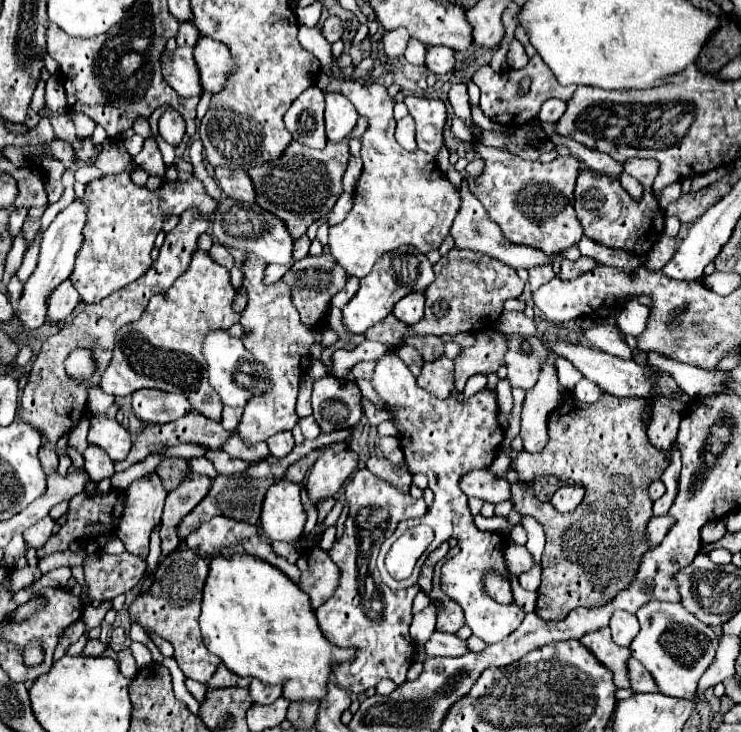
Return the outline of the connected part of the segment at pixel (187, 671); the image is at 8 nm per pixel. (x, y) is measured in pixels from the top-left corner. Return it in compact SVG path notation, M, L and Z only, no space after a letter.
M175 550L163 556L163 562L155 570L155 580L151 588L139 594L129 606L131 622L137 622L147 634L159 634L163 640L171 642L175 648L175 660L187 678L207 684L215 674L221 660L213 656L199 632L201 614L201 592L209 576L207 562L193 550Z

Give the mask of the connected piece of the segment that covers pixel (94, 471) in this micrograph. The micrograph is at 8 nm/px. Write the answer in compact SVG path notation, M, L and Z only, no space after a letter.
M89 446L85 450L85 456L93 456L87 464L87 474L93 480L105 480L105 478L113 478L115 470L113 470L113 462L109 462L109 456L105 454L105 450L101 450L99 446Z

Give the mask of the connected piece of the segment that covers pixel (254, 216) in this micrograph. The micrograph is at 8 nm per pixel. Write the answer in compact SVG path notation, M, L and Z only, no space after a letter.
M225 198L217 204L215 214L215 238L227 246L227 248L237 248L241 252L251 252L265 262L275 262L275 264L291 264L293 262L293 246L295 238L289 234L285 222L277 218L275 214L263 210L257 204L247 204L239 202L233 198Z

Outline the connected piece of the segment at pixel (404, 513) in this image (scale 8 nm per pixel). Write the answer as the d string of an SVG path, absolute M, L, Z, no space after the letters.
M361 468L345 486L345 498L349 504L349 518L345 532L335 540L329 550L333 562L341 566L341 582L337 594L333 594L323 606L315 610L323 634L339 646L357 646L355 660L335 668L339 686L353 694L363 694L367 688L377 686L379 680L391 678L395 684L405 682L405 674L415 656L415 644L409 636L411 602L419 592L419 586L393 592L389 590L375 566L381 544L395 532L401 520L421 518L427 514L423 498L413 500L409 494L397 492L393 486L373 476L367 468Z

